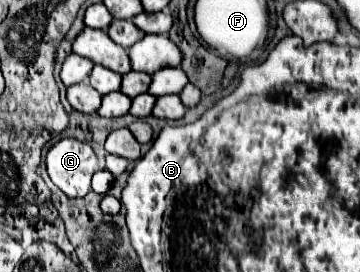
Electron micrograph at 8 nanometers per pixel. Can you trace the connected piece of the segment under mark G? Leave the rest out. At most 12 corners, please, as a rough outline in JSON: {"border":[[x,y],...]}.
{"border":[[64,137],[46,153],[52,183],[84,197],[98,159],[84,141]]}

